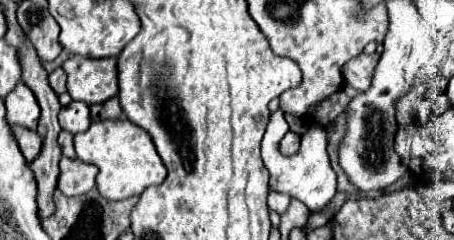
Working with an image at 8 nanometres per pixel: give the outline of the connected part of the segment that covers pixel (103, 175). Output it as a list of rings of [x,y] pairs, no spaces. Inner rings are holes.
[[[128,119],[94,121],[88,127],[88,131],[74,135],[74,147],[78,159],[92,163],[100,169],[96,177],[96,185],[102,197],[110,201],[140,195],[146,187],[160,185],[160,181],[166,179],[166,167],[160,155],[156,153],[150,135],[142,127],[130,123]]]

